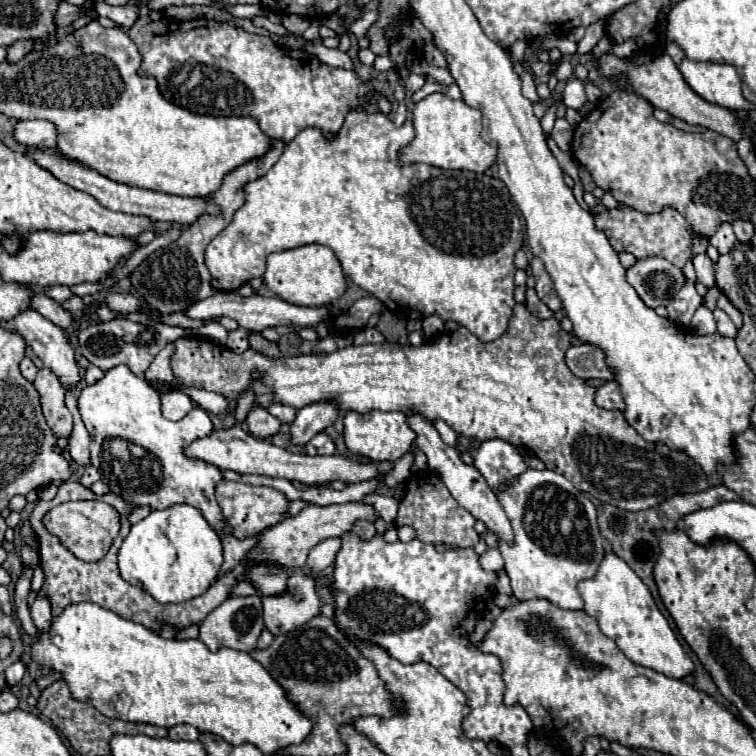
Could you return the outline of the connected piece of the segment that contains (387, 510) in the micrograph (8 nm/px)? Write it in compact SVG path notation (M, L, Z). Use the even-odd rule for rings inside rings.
M371 493L363 499L365 503L373 503L373 507L377 507L377 513L383 521L393 523L397 517L397 509L399 509L399 501L395 497L387 497L387 495L379 495L379 493Z

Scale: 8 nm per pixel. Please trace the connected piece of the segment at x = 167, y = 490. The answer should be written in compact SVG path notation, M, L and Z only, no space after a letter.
M117 365L117 367L109 369L101 381L97 381L95 385L87 385L81 391L77 407L79 407L81 419L91 435L91 465L95 465L99 469L101 481L105 481L109 485L111 493L119 495L121 499L125 499L127 503L131 503L135 507L151 507L151 509L159 509L159 511L185 503L185 505L199 509L203 513L203 517L207 519L207 523L215 531L219 531L219 535L231 533L231 527L229 527L227 519L223 517L223 511L215 499L215 487L223 479L223 471L211 463L193 463L193 459L189 459L183 453L183 449L189 443L213 433L213 423L205 409L195 407L181 421L165 419L161 413L161 405L159 405L159 393L145 379L133 375L129 371L129 367L125 367L125 365Z

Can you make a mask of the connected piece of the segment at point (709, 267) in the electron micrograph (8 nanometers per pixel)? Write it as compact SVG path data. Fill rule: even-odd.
M699 253L693 259L695 265L695 273L697 273L697 281L703 283L707 289L711 289L715 285L715 277L713 277L713 261L707 257L707 253Z

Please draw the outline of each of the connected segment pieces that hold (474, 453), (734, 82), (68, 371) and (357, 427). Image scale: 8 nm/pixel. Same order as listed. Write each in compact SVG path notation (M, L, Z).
M503 439L481 441L479 447L471 449L471 457L473 465L479 469L493 491L497 491L501 483L513 479L513 475L521 475L521 471L527 467L519 451Z
M685 57L679 65L679 71L683 73L689 87L709 103L717 103L733 111L755 107L743 97L741 79L733 65L703 63Z
M25 311L17 315L17 319L5 323L5 327L9 327L11 331L17 329L17 333L23 335L23 339L43 361L43 365L57 375L65 391L77 387L77 383L81 381L79 365L75 361L73 347L59 327L53 327L49 319L41 319L37 311Z
M347 411L345 413L345 445L353 455L359 457L369 457L371 461L397 461L403 457L413 441L415 441L415 431L409 427L405 413L383 413L383 411L371 411L371 413L355 413Z

